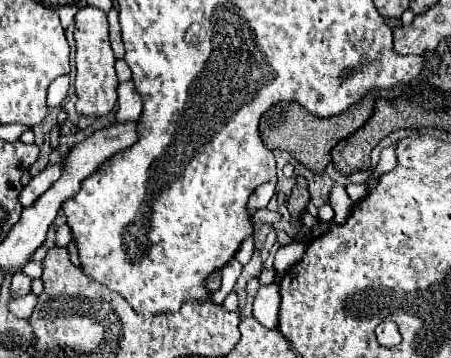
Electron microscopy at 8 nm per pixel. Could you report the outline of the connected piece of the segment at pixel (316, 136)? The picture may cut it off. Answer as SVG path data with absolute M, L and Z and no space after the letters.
M369 94L361 102L357 102L357 106L353 106L353 110L349 110L345 114L331 116L331 118L317 118L317 116L309 114L299 104L279 102L263 114L261 124L259 124L259 132L261 132L261 138L269 150L285 150L295 160L299 160L303 166L307 166L309 170L323 172L329 164L331 148L339 140L357 132L369 120L369 116L373 114L373 104L375 104L375 98L373 98L373 94Z

